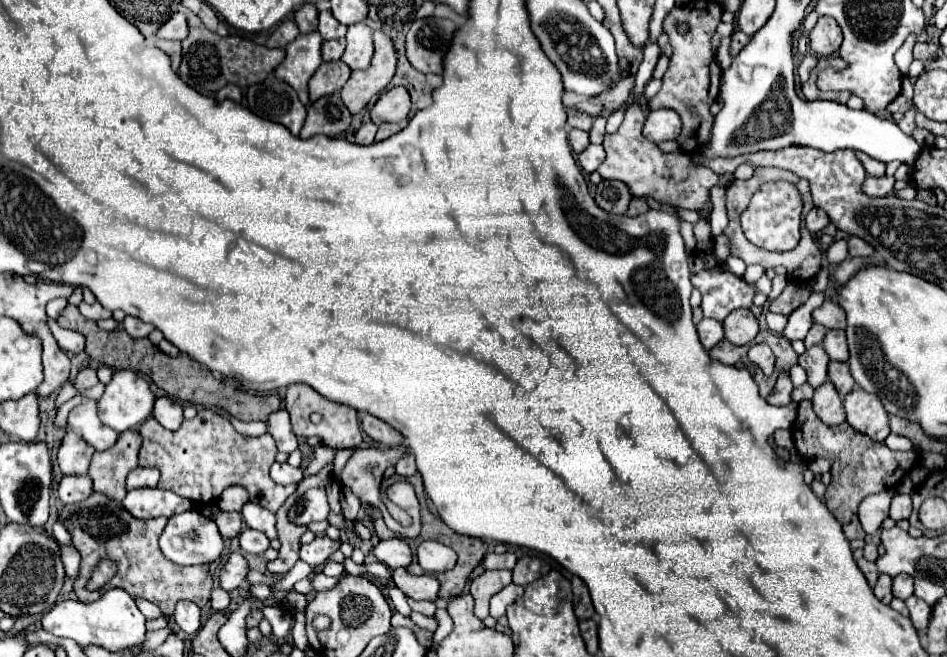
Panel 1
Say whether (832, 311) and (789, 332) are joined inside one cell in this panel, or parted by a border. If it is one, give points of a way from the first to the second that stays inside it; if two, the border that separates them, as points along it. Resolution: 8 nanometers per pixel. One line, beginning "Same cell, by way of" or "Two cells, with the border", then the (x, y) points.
Two cells, with the border (815, 323), (812, 316), (813, 311), (817, 310), (820, 306), (822, 306), (825, 300)

